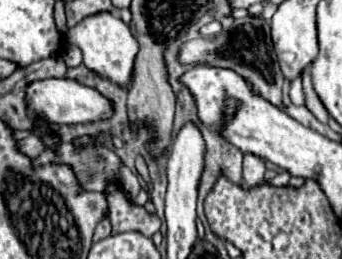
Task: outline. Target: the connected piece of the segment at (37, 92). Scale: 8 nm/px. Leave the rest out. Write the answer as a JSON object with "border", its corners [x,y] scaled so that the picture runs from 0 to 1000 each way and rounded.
{"border":[[[143,301],[143,309],[96,317],[73,355],[73,386],[91,432],[161,479],[289,471],[289,463],[319,463],[336,432],[336,402],[319,378],[307,378],[295,355],[225,309],[202,309],[202,301]]]}

